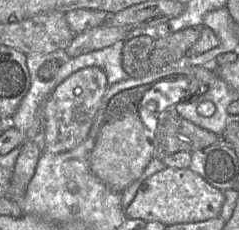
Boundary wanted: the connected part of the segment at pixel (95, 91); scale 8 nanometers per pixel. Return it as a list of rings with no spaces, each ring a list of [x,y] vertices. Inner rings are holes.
[[[85,67],[67,77],[44,101],[44,152],[62,153],[82,143],[87,137],[102,98],[109,87],[105,72],[99,67]]]

